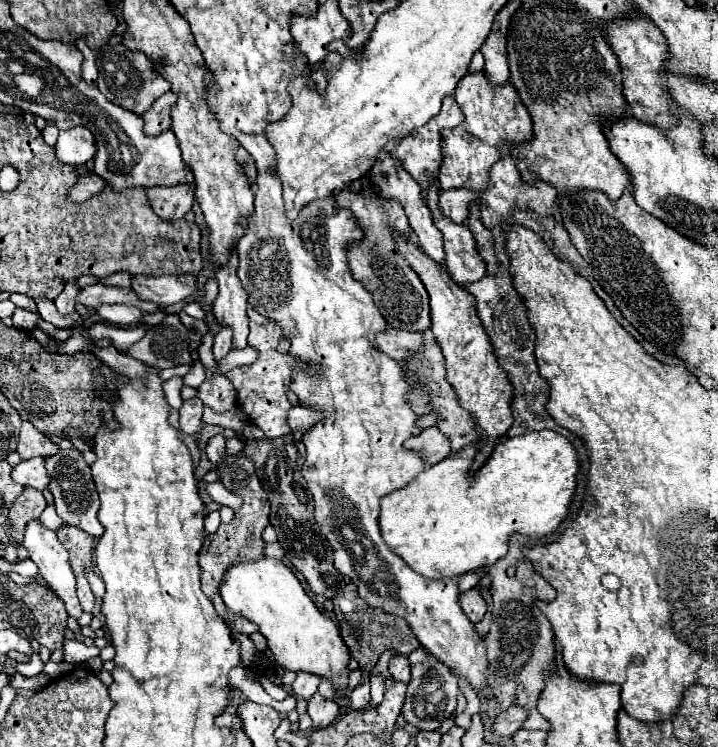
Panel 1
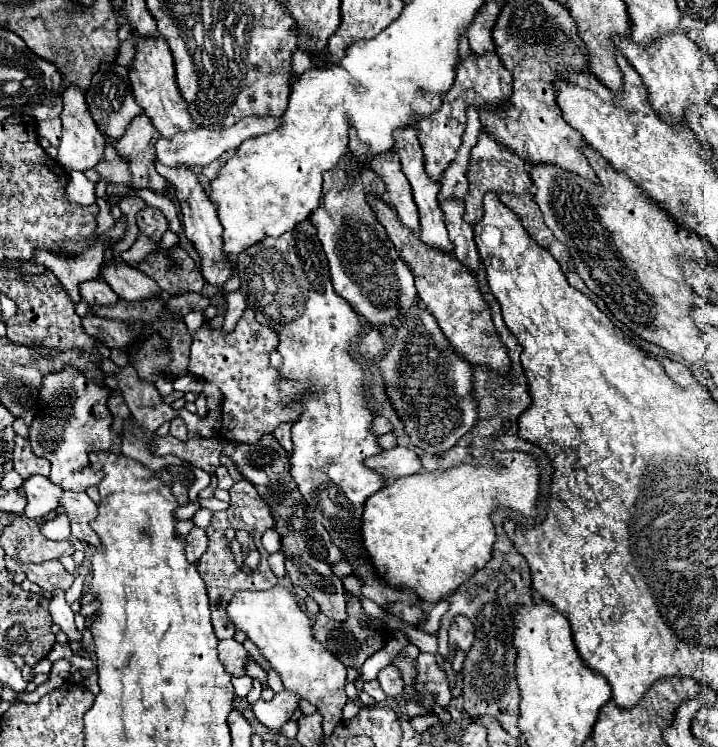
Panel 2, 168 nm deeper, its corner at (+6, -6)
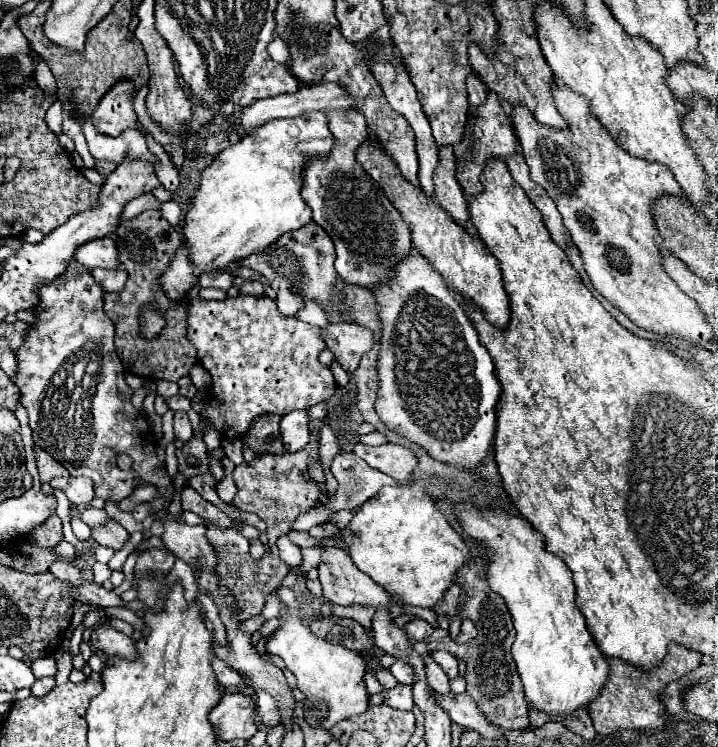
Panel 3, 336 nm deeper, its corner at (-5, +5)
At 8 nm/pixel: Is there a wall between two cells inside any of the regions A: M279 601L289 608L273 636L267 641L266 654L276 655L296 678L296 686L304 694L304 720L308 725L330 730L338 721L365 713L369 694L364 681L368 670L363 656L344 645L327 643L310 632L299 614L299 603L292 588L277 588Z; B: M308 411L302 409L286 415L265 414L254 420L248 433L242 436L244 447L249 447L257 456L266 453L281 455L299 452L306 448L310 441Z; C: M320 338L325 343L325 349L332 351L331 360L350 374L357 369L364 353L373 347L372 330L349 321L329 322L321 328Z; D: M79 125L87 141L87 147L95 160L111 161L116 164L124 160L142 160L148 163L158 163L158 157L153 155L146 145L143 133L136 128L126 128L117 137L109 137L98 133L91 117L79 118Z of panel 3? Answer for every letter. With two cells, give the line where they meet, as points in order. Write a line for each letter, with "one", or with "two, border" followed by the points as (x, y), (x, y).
A: one
B: two, border (283, 416), (279, 420), (278, 430), (285, 453)
C: one
D: one

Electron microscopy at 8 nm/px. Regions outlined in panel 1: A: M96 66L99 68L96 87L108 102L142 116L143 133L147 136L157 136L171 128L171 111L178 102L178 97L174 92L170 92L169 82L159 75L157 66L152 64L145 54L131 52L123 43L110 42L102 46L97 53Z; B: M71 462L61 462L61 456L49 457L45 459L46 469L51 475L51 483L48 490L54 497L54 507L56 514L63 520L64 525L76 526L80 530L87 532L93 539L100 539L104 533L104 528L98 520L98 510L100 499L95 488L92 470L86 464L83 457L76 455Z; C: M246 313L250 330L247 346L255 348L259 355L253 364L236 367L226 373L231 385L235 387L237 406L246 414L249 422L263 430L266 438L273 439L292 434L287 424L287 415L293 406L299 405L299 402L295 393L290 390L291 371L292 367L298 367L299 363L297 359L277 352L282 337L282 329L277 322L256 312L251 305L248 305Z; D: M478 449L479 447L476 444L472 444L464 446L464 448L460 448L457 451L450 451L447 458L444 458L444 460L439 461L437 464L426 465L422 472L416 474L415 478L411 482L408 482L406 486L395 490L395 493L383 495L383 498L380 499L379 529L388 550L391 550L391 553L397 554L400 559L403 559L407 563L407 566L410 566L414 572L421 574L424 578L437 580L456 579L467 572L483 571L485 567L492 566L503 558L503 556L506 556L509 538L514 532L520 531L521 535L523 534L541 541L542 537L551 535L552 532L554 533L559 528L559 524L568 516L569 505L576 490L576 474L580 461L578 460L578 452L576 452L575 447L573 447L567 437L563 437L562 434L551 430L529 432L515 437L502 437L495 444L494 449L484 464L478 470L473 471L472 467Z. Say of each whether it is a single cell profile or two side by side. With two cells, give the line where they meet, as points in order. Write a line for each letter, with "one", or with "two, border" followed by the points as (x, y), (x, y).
A: two, border (169, 91), (163, 93), (142, 115)
B: one
C: one
D: one

